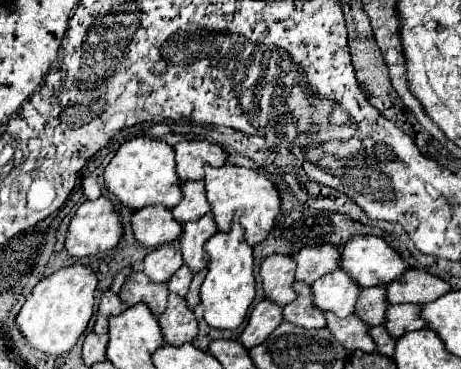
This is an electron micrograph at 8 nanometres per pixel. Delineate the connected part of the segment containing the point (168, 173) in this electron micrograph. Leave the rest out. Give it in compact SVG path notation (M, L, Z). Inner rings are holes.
M149 137L125 141L105 167L103 177L107 191L129 209L143 209L147 205L165 205L167 209L173 209L181 201L181 181L175 173L175 153L173 147L163 141Z

